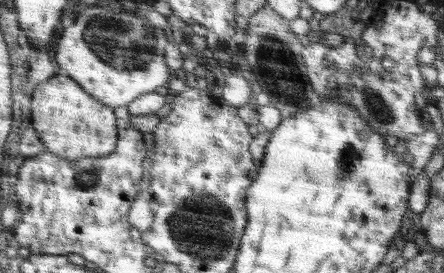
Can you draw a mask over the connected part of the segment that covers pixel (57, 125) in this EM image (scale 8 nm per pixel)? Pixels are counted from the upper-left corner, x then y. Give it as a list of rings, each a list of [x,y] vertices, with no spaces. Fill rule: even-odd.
[[[57,74],[34,86],[29,94],[28,111],[33,128],[46,146],[46,151],[56,154],[57,157],[70,161],[82,157],[98,158],[112,153],[115,149],[118,130],[116,130],[117,118],[114,115],[114,108],[98,101],[68,75]]]

